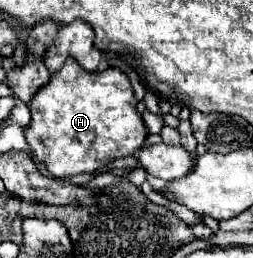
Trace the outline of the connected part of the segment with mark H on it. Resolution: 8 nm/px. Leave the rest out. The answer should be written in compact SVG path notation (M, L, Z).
M67 60L61 70L57 70L47 84L43 84L31 98L29 110L31 110L31 122L25 128L25 140L31 146L33 154L39 162L45 164L45 168L55 178L75 176L83 172L95 172L101 170L107 162L123 158L139 150L145 142L145 126L141 122L141 116L137 114L137 100L133 96L129 78L119 68L107 68L105 72L87 72L85 76L79 76L83 68L75 60Z

